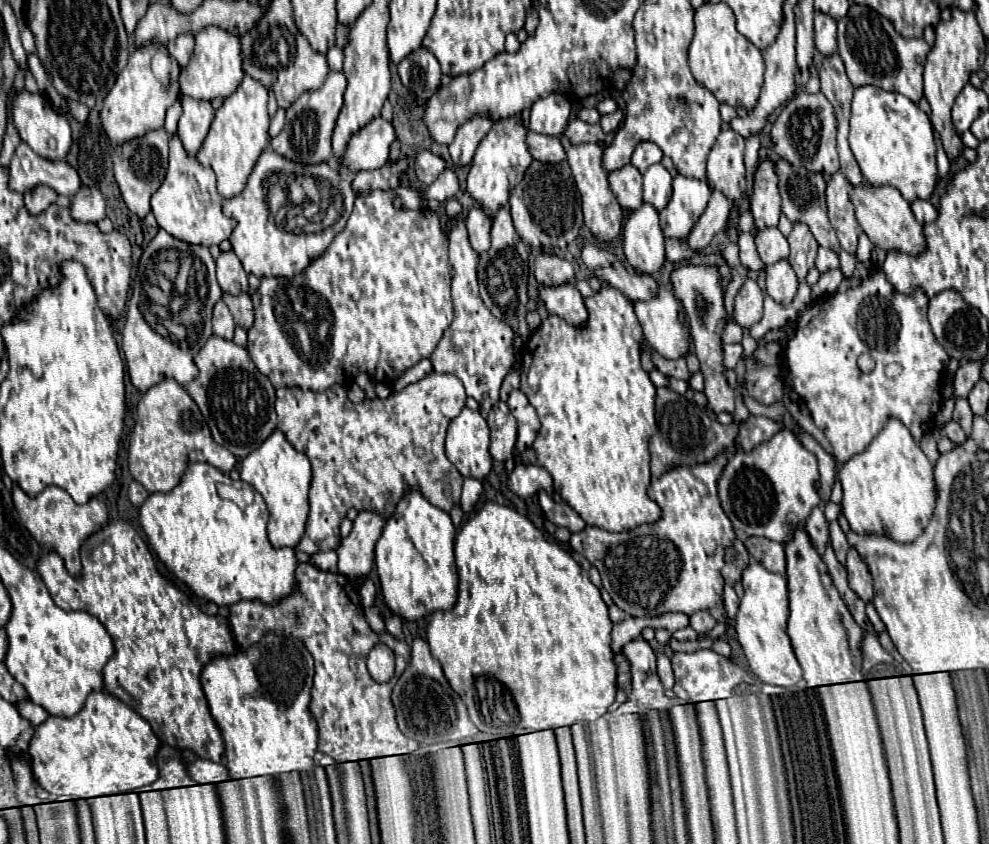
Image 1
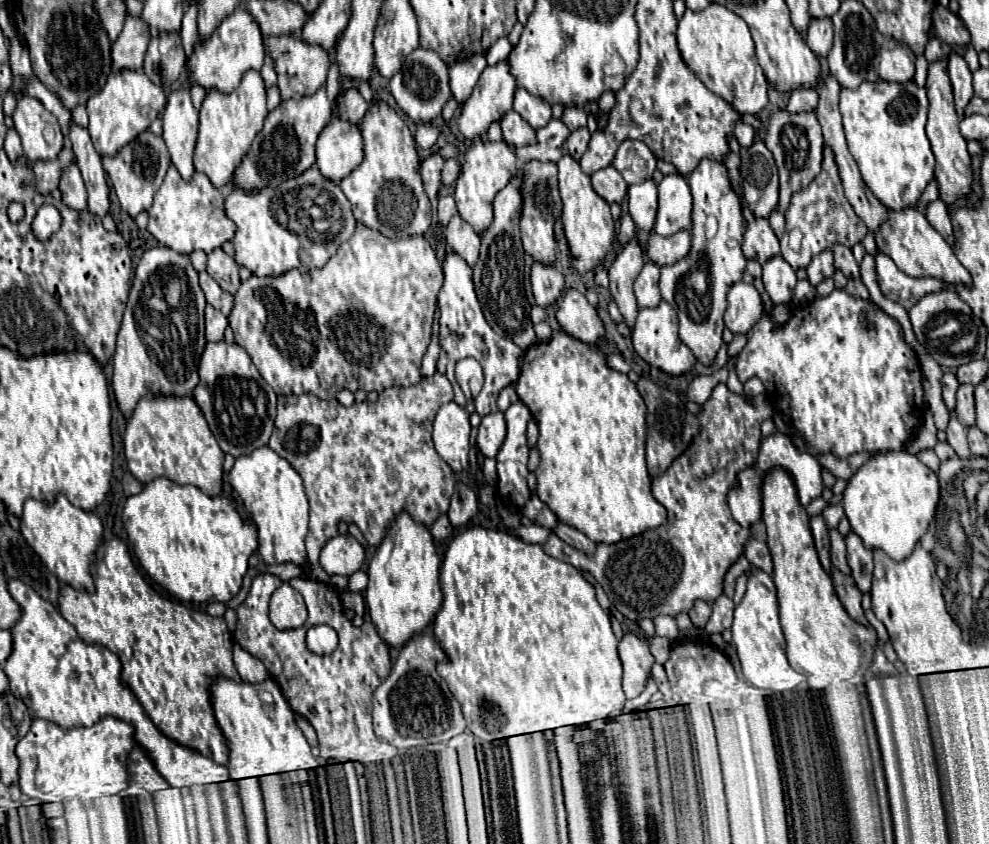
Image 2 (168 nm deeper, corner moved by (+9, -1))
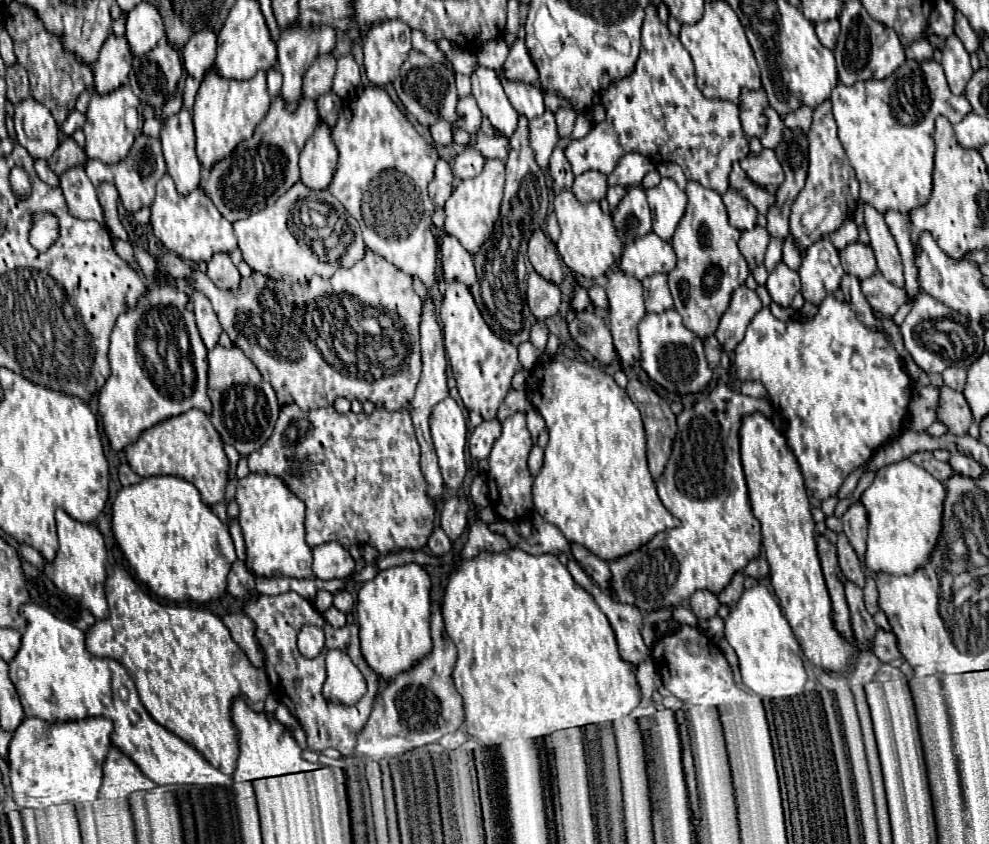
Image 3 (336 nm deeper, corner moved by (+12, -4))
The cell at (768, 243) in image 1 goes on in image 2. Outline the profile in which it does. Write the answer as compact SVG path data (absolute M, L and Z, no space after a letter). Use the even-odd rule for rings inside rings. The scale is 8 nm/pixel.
M756 219L754 223L746 223L742 251L748 259L756 259L760 265L780 253L778 237L774 235L768 219Z

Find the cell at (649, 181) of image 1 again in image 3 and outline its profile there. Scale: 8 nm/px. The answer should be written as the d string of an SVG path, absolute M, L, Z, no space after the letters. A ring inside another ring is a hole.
M633 186L625 192L617 212L613 214L613 222L623 244L631 244L639 236L651 232L651 210L641 186Z

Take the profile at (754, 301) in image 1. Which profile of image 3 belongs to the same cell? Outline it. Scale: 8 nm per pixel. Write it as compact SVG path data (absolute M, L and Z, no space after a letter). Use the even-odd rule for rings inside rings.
M745 284L739 286L733 296L727 312L721 318L721 324L715 332L719 344L725 352L733 352L735 346L743 340L745 328L749 326L751 318L761 310L761 300L755 290L749 290Z

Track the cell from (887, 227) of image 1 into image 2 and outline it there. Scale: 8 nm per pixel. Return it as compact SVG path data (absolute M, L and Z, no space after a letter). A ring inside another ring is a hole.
M914 207L902 211L888 211L888 221L874 233L878 251L892 257L892 261L910 277L934 277L938 281L950 285L972 285L972 277L966 267L958 261L952 247L944 241L944 237L928 223L928 219L918 213Z

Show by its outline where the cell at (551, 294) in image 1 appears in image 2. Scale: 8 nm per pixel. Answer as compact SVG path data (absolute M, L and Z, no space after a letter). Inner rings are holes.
M576 289L568 291L558 301L556 319L568 335L572 335L582 343L598 345L604 339L604 323L598 317L596 307L592 307L586 301L586 297Z

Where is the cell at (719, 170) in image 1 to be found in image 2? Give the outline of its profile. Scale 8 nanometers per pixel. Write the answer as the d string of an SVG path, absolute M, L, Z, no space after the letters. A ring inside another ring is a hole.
M702 159L700 165L694 169L694 173L688 177L688 185L692 189L692 197L694 197L694 209L692 209L692 247L688 251L688 255L678 261L672 267L662 267L662 277L660 277L660 289L662 289L662 297L664 301L668 301L674 311L678 313L680 319L680 339L694 351L696 359L702 361L704 365L710 365L718 353L718 349L722 347L722 331L724 331L724 321L722 315L728 307L726 295L730 291L730 287L736 281L742 281L742 275L746 271L746 257L740 249L742 245L742 237L744 237L744 217L740 213L742 203L738 199L738 195L732 191L732 183L726 177L726 167L722 163L716 163L712 159ZM708 217L716 219L716 235L708 237L708 229L706 229L706 221Z

